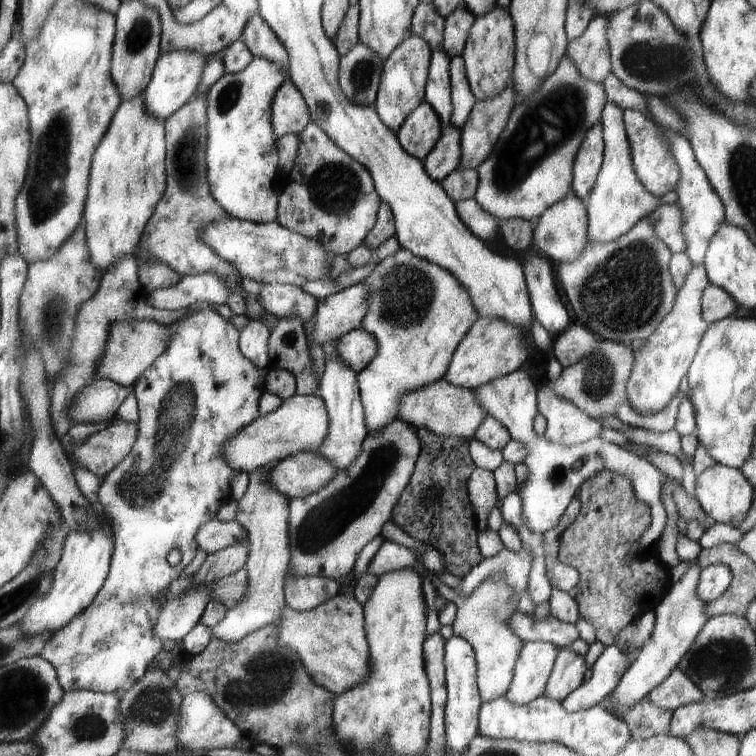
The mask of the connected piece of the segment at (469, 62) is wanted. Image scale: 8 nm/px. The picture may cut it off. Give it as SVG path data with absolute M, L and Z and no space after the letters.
M497 5L492 12L476 17L461 57L468 71L469 87L477 101L494 98L506 90L515 64L515 32L509 9Z

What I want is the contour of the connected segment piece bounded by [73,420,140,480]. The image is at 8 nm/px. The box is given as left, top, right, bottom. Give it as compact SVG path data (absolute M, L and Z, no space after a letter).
M116 421L105 430L92 434L84 442L76 445L73 456L80 467L85 467L104 480L112 470L116 470L130 456L132 448L138 442L138 436L140 436L139 422Z

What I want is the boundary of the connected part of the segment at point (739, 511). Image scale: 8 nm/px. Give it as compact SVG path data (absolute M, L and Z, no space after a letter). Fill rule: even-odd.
M715 463L696 475L694 482L695 498L713 523L731 524L735 529L742 524L750 506L753 506L754 490L741 470Z

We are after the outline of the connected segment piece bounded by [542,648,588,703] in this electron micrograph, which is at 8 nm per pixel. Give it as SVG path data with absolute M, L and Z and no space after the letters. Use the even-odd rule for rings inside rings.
M564 648L558 654L542 696L562 703L570 693L583 684L587 676L585 658Z

